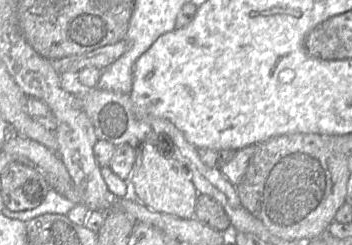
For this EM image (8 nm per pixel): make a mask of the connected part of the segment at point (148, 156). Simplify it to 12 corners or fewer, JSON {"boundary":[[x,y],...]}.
{"boundary":[[145,142],[130,196],[154,212],[194,218],[188,170]]}

